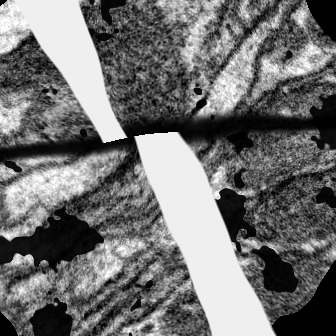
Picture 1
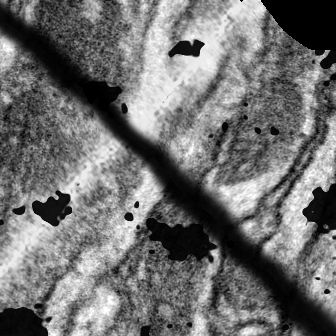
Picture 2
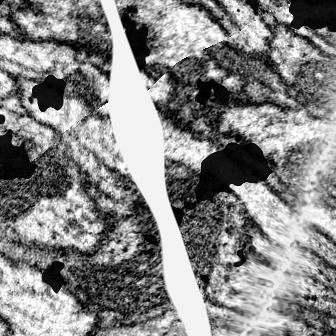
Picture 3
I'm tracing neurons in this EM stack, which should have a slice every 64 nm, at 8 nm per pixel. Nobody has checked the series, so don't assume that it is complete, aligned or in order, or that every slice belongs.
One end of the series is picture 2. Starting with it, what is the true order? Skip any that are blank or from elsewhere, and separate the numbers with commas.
2, 3, 1

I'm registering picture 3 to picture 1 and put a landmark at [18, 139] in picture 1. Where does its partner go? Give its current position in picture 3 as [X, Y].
[79, 186]

